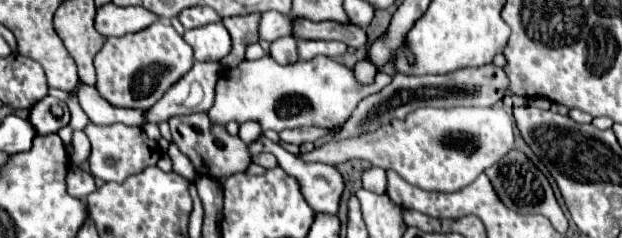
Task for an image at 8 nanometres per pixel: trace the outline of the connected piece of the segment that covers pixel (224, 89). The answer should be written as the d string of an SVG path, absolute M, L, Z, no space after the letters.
M270 56L260 60L244 60L238 68L224 70L216 84L216 102L208 112L212 124L228 122L258 122L262 130L294 130L298 126L332 128L344 124L352 110L364 96L380 92L390 84L390 74L378 72L374 84L360 86L354 72L328 56L312 60L298 60L296 64L282 66Z

